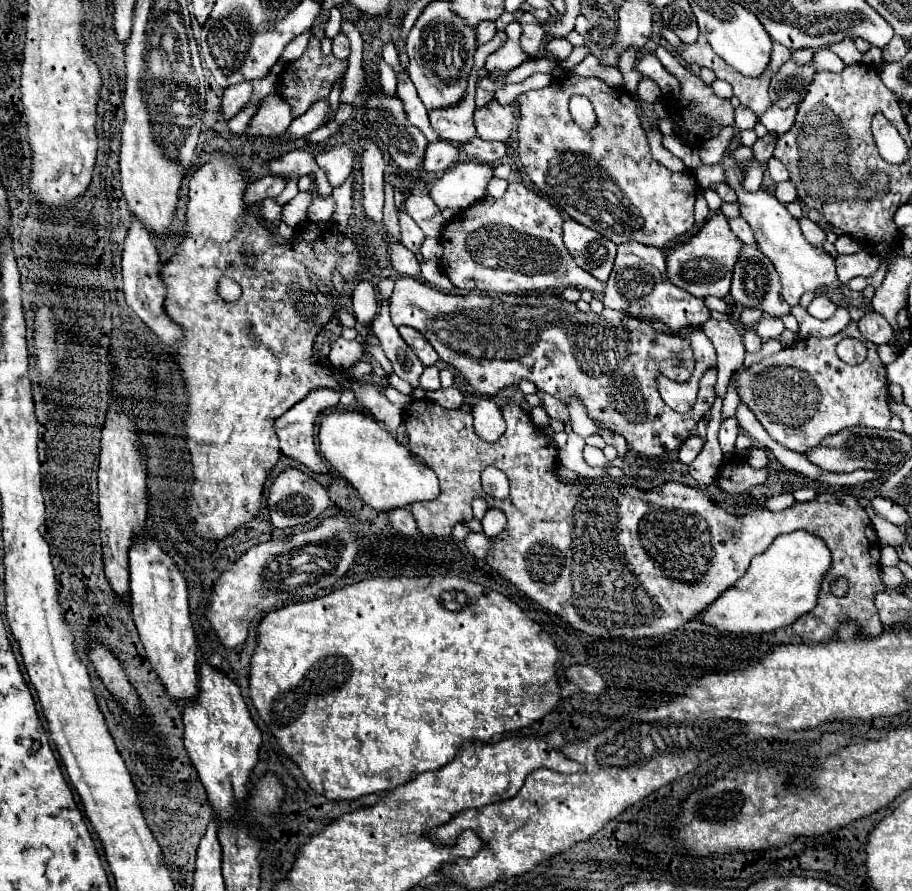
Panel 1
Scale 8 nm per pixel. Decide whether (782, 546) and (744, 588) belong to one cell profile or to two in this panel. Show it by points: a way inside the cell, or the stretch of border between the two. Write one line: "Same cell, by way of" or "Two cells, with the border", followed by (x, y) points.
Same cell, by way of (761, 566)

